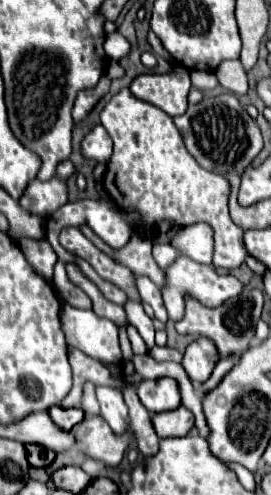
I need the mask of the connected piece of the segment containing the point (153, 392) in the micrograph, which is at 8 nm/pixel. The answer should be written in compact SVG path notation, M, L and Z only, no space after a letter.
M159 378L159 380L143 380L137 386L137 394L141 404L151 412L165 412L175 410L181 402L177 382L171 378Z

